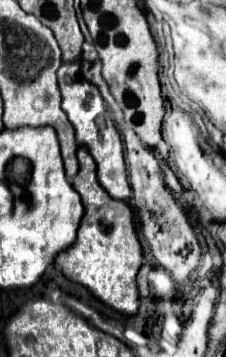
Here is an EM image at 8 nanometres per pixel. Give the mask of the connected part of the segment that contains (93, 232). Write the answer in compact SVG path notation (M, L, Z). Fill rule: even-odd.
M79 147L79 173L73 179L73 187L83 199L85 215L81 219L77 239L73 245L63 249L55 263L63 269L65 277L85 285L95 297L99 297L105 305L113 307L119 313L135 315L139 307L139 293L135 285L135 275L143 265L141 245L135 233L135 217L133 209L127 201L117 201L101 189L97 181L97 165L93 165L93 157L85 147Z

